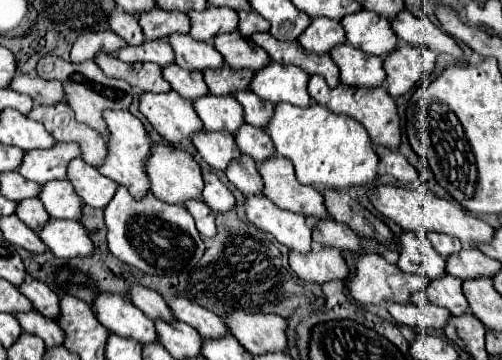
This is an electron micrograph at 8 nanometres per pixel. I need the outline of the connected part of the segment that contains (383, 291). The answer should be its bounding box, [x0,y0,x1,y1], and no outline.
[348,253,428,305]

